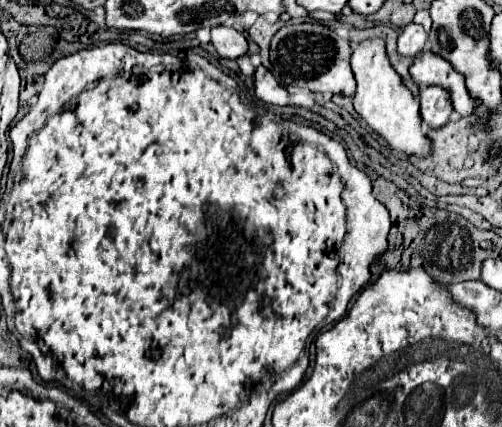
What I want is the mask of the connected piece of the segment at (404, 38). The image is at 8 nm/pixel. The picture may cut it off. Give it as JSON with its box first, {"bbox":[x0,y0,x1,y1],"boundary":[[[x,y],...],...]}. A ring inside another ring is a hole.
{"bbox":[398,23,426,57],"boundary":[[[408,23],[402,33],[398,35],[398,55],[410,55],[414,57],[416,53],[420,53],[424,49],[426,43],[426,31],[422,25],[416,23]]]}

